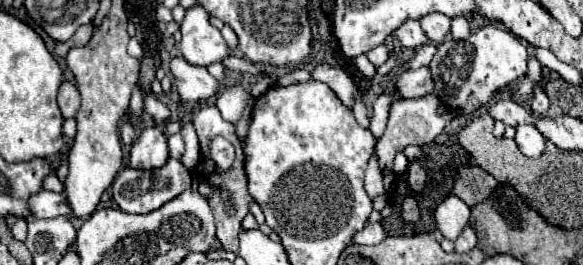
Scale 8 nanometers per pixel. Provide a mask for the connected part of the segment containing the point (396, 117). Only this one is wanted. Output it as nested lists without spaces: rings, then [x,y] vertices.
[[[433,93],[423,95],[419,99],[401,99],[401,101],[393,103],[393,107],[389,111],[387,129],[385,129],[385,133],[381,135],[381,139],[375,145],[375,153],[377,153],[377,159],[379,159],[379,169],[393,169],[395,155],[405,151],[407,145],[427,145],[427,143],[433,143],[437,139],[437,135],[457,115],[459,115],[457,109],[449,109],[449,105],[445,105]]]

